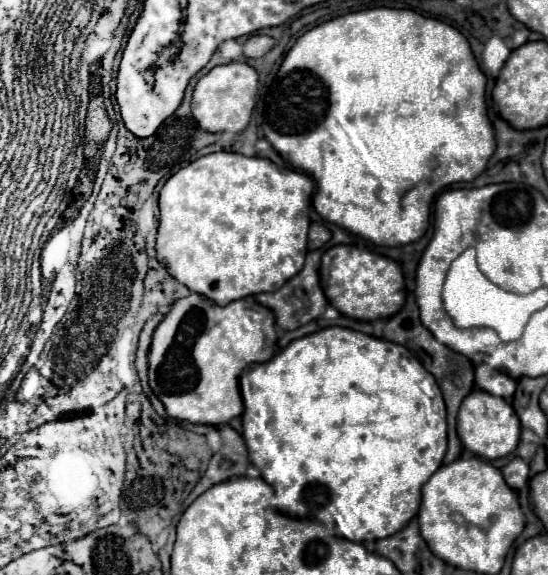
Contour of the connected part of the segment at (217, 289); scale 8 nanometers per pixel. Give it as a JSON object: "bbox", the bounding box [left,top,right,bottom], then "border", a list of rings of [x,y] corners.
{"bbox":[157,153,313,305],"border":[[[209,153],[191,161],[167,179],[159,197],[159,229],[157,229],[157,261],[191,291],[205,295],[217,305],[235,299],[275,291],[283,287],[305,263],[309,205],[313,181],[305,173],[279,167],[269,159],[245,157],[239,153]]]}

